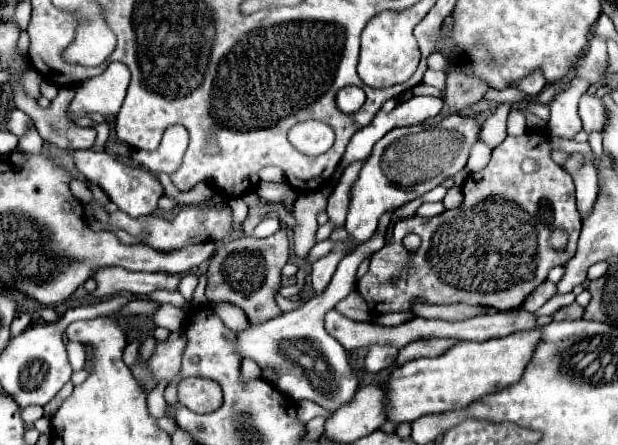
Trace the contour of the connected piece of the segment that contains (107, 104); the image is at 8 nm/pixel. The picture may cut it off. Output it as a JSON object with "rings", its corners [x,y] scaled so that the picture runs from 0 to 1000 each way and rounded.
{"rings":[[[181,139],[168,166],[126,193],[120,225],[107,256],[110,270],[133,265],[142,256],[165,256],[168,265],[188,261],[210,184],[210,157],[197,139]]]}

